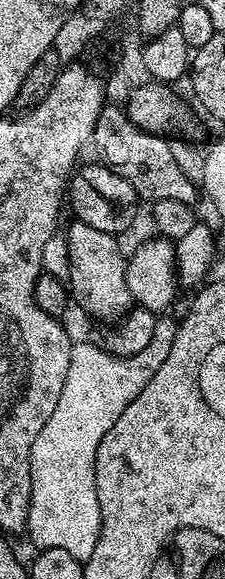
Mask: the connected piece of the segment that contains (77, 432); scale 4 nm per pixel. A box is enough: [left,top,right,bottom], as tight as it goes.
[25,314,178,561]

